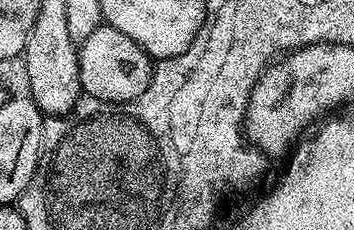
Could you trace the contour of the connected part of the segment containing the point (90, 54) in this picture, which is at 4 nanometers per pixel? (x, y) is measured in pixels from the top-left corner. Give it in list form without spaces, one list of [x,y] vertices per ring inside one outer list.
[[[105,22],[78,48],[80,82],[85,95],[103,100],[109,104],[123,104],[140,98],[150,85],[152,58],[128,34],[120,34],[112,25]]]

